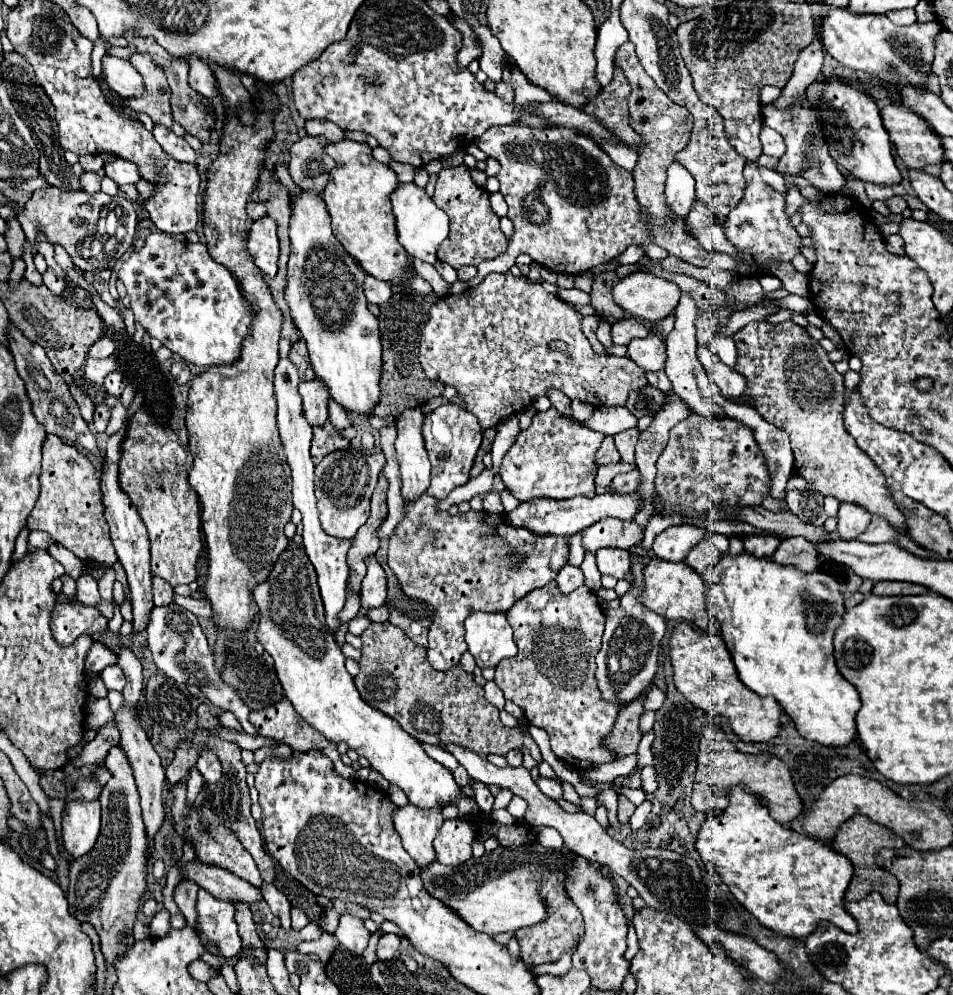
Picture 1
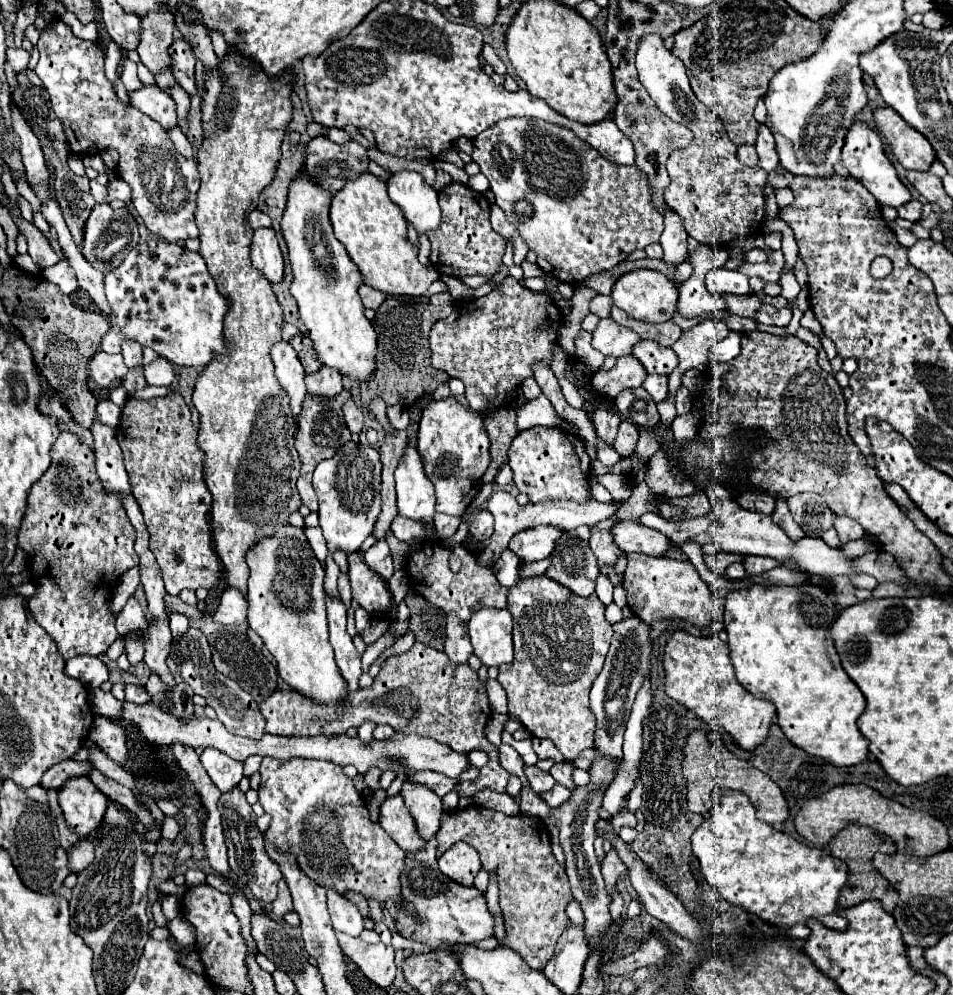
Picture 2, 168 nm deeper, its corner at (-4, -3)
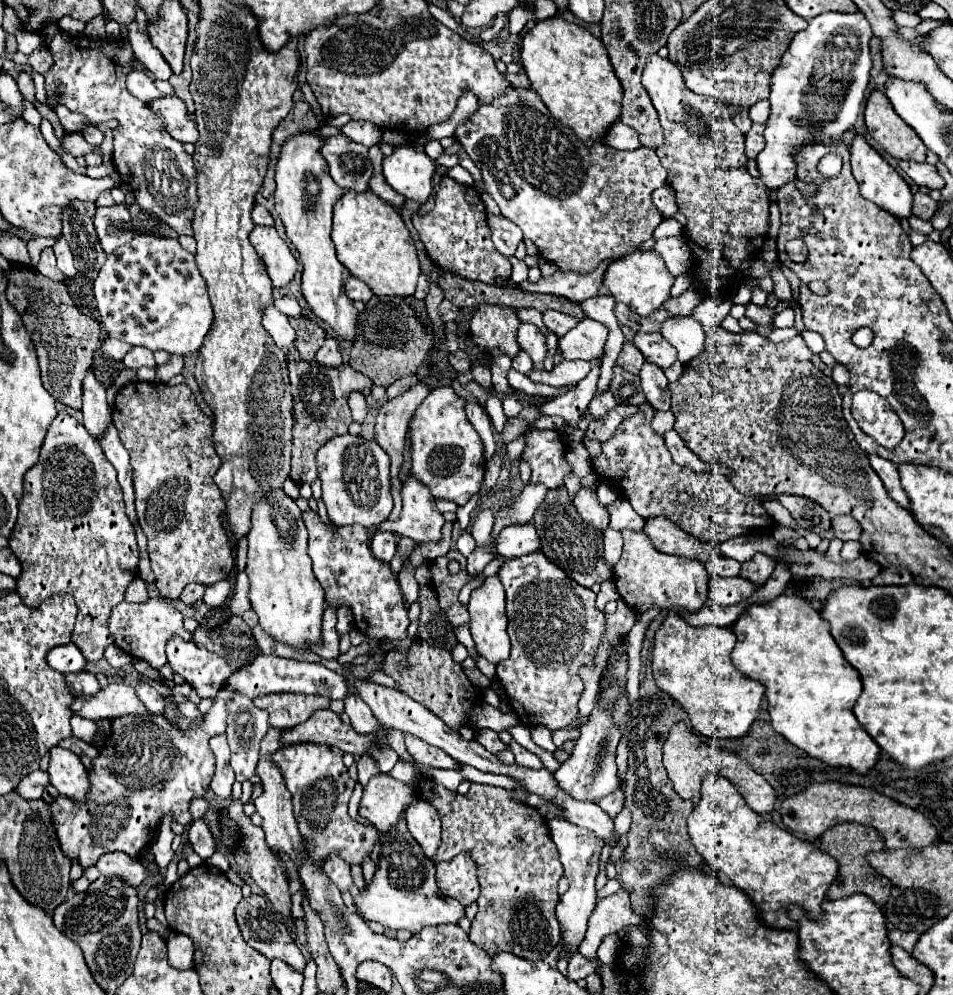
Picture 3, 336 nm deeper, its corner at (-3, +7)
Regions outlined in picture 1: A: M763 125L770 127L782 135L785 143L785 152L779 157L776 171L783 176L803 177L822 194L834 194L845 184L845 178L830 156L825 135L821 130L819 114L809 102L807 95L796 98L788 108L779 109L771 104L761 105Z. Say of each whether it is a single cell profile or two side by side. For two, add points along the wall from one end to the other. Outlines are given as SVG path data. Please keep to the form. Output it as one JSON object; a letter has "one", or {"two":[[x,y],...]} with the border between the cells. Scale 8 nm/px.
{"A":"one"}

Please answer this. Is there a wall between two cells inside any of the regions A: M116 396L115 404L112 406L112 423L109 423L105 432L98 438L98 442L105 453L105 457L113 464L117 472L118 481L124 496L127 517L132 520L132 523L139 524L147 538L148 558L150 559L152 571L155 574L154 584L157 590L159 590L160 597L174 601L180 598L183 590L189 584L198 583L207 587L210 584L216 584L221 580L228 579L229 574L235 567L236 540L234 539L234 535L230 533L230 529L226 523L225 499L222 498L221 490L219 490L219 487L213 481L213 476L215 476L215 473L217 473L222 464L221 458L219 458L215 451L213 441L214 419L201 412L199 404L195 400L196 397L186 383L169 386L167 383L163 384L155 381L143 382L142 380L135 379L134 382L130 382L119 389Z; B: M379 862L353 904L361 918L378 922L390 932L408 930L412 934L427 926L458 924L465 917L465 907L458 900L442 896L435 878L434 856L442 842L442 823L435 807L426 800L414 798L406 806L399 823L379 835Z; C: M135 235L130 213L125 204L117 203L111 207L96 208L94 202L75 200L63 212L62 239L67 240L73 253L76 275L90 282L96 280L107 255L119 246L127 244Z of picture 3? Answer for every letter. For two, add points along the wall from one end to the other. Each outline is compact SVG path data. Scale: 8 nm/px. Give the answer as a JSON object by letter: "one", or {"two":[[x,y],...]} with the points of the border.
{"A":{"two":[[111,423],[115,426],[119,440],[129,456],[133,505],[138,522]]},"B":{"two":[[403,814],[407,831],[419,844],[424,855],[433,861]]},"C":{"two":[[96,208],[93,227],[102,249],[107,254]]}}

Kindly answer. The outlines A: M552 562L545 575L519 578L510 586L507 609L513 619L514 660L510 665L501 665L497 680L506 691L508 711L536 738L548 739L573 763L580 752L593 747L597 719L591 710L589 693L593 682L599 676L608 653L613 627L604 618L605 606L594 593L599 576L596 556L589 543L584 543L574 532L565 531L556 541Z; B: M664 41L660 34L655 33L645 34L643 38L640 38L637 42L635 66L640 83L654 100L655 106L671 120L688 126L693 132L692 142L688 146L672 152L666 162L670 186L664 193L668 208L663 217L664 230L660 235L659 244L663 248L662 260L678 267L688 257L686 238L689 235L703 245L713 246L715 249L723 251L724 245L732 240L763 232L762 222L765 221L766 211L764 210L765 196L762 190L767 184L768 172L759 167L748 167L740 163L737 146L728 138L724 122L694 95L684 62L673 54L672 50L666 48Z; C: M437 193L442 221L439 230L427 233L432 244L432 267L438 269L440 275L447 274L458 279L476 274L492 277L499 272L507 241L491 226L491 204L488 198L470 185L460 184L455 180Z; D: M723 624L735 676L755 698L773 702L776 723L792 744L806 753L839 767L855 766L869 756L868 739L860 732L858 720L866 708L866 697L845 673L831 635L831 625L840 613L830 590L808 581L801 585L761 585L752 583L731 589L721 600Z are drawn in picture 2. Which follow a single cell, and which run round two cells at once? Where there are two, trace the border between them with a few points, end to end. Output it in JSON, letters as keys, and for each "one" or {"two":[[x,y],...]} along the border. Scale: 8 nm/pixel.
{"A":{"two":[[545,574],[577,595],[587,596],[593,593]]},"B":{"two":[[668,207],[680,216],[689,234]]},"C":"one","D":"one"}

